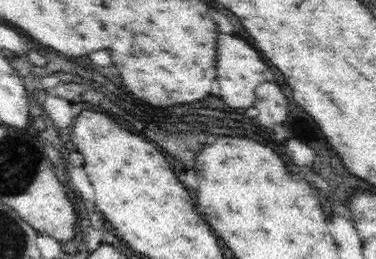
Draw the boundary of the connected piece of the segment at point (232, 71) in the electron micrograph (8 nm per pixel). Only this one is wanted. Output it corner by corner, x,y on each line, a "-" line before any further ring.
234,36
216,38
216,80
224,82
224,86
220,86
222,102
228,102
228,106
252,106
252,102
256,102
256,86
266,80
264,70
266,64
262,62
260,54
252,50
244,40

